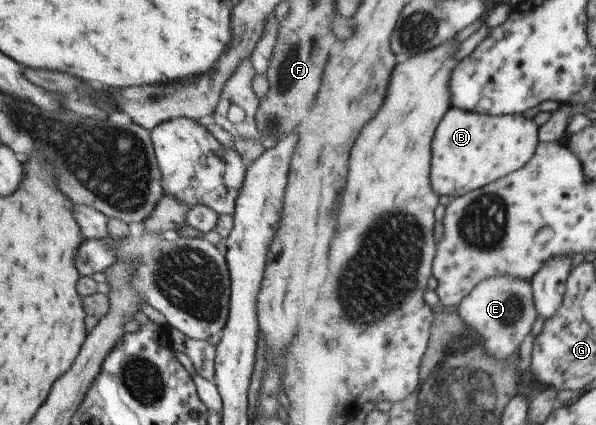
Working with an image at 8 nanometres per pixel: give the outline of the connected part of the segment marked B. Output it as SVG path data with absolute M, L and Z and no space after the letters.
M452 106L433 141L432 189L439 195L457 198L522 169L539 147L538 127L523 114L492 116Z

